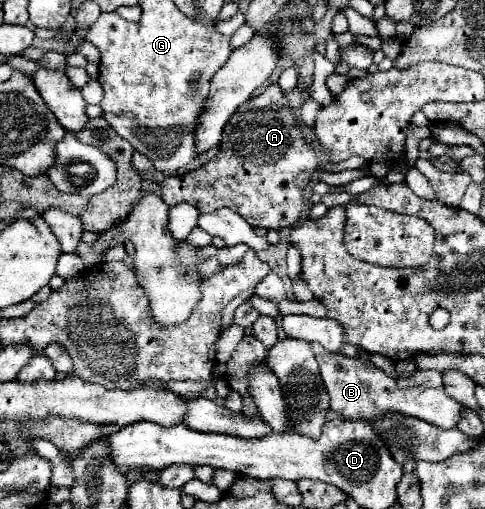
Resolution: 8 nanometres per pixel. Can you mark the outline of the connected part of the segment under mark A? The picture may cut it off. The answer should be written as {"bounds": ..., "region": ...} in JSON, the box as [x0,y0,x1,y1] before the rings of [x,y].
{"bounds":[162,83,318,229],"region":[[[274,83],[266,87],[262,95],[256,95],[248,99],[236,113],[228,119],[228,125],[224,127],[222,141],[218,155],[210,159],[204,167],[180,175],[180,177],[164,177],[162,181],[162,199],[174,207],[178,203],[192,203],[200,209],[200,213],[212,213],[216,209],[228,207],[242,215],[252,227],[264,227],[264,229],[282,229],[282,227],[294,227],[300,219],[302,205],[304,205],[304,189],[310,183],[314,169],[318,167],[318,157],[312,151],[312,147],[304,141],[298,127],[294,127],[294,111],[288,109],[282,89]]]}

